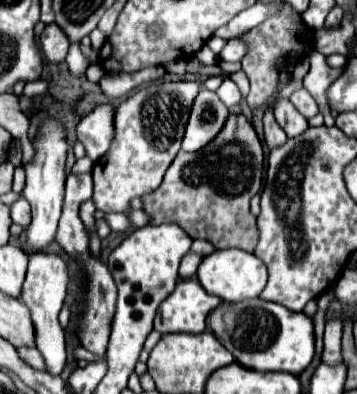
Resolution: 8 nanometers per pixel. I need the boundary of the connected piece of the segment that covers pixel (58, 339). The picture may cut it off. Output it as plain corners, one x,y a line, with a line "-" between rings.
41,252
41,256
31,256
29,258
29,270
27,270
27,280
23,284
23,294
21,300
29,306
31,316
33,316
33,324
37,330
37,350
43,354
45,364
49,374
57,376
63,372
65,366
65,332
57,320
59,310
65,302
67,296
67,284
69,284
69,272
67,272
67,264
59,254
51,254
51,252

